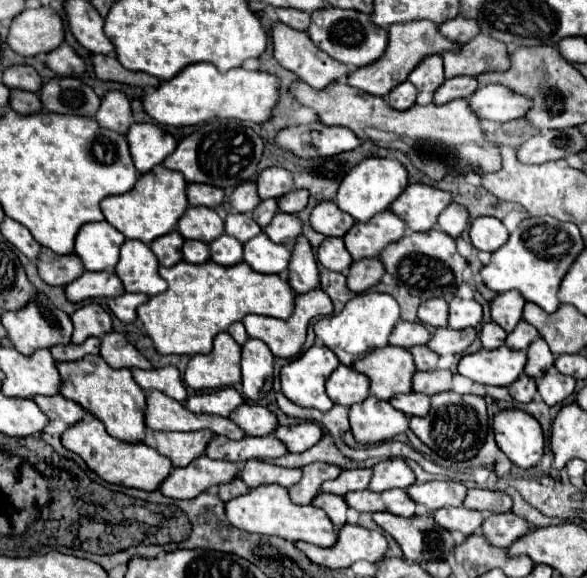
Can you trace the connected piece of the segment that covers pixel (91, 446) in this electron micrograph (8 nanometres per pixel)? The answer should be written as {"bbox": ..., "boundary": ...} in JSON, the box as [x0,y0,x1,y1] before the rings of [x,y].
{"bbox":[62,417,172,491],"boundary":[[[92,417],[90,421],[80,421],[72,425],[68,431],[64,431],[62,445],[68,451],[80,455],[90,471],[94,471],[98,477],[102,477],[104,481],[112,485],[124,485],[124,487],[134,487],[142,491],[156,491],[172,471],[172,461],[160,457],[156,449],[148,447],[146,443],[124,443],[110,437],[102,421],[96,417]]]}

